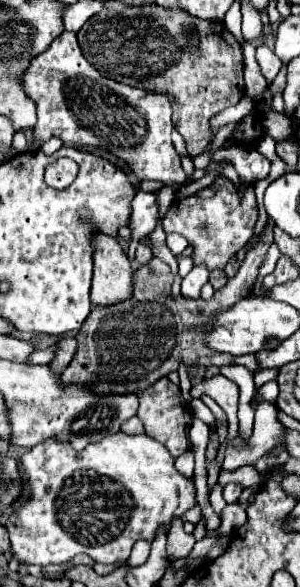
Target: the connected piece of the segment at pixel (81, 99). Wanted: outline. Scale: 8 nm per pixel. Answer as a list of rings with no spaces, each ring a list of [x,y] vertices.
[[[63,31],[45,53],[35,57],[31,61],[31,67],[25,75],[25,91],[35,99],[37,103],[37,125],[33,129],[33,135],[37,141],[45,143],[51,137],[59,137],[63,145],[75,145],[75,147],[103,147],[115,157],[123,159],[135,177],[139,181],[151,179],[151,181],[163,181],[165,185],[183,183],[187,179],[179,153],[175,151],[171,143],[171,105],[167,103],[165,95],[149,93],[137,87],[129,87],[125,83],[117,83],[113,79],[107,79],[99,75],[99,71],[83,57],[77,37],[71,31]]]

